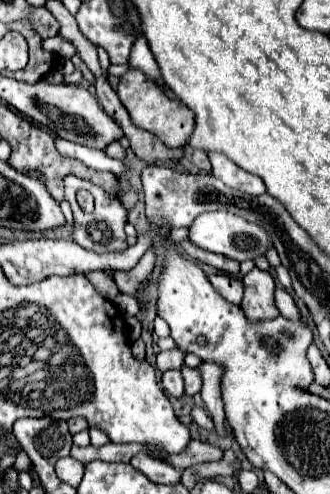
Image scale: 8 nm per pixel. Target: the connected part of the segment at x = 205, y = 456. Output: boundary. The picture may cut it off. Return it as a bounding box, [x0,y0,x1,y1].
[169,441,223,471]

